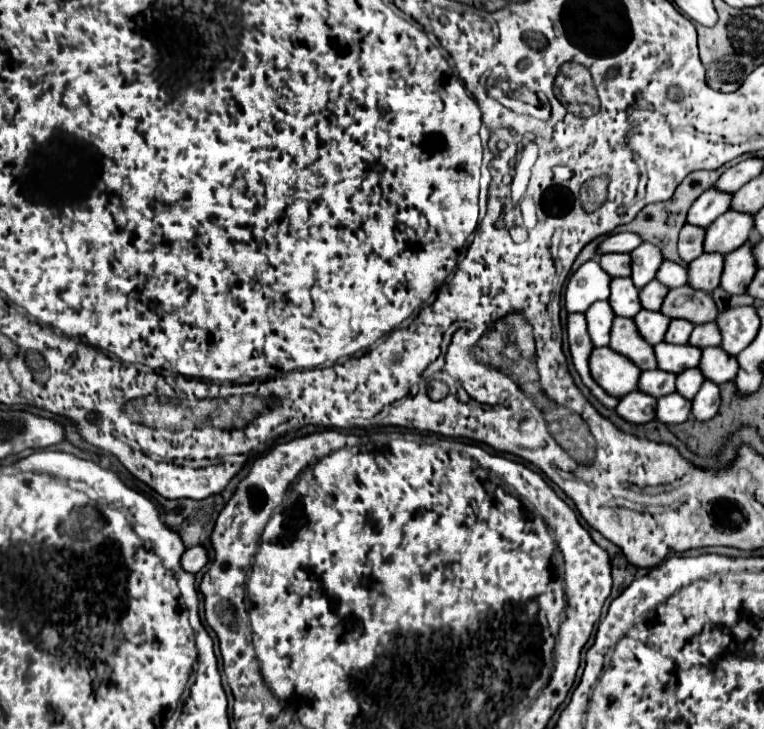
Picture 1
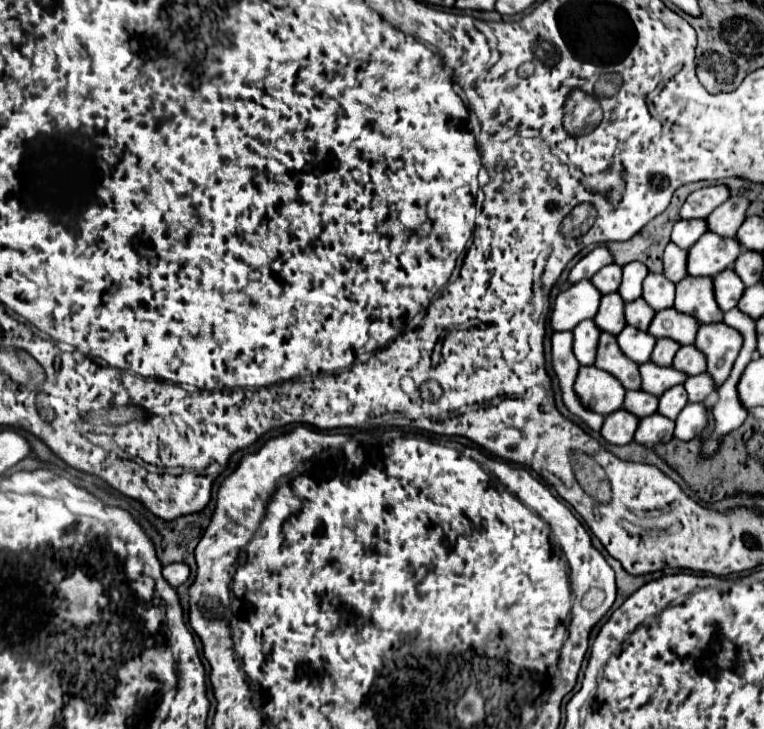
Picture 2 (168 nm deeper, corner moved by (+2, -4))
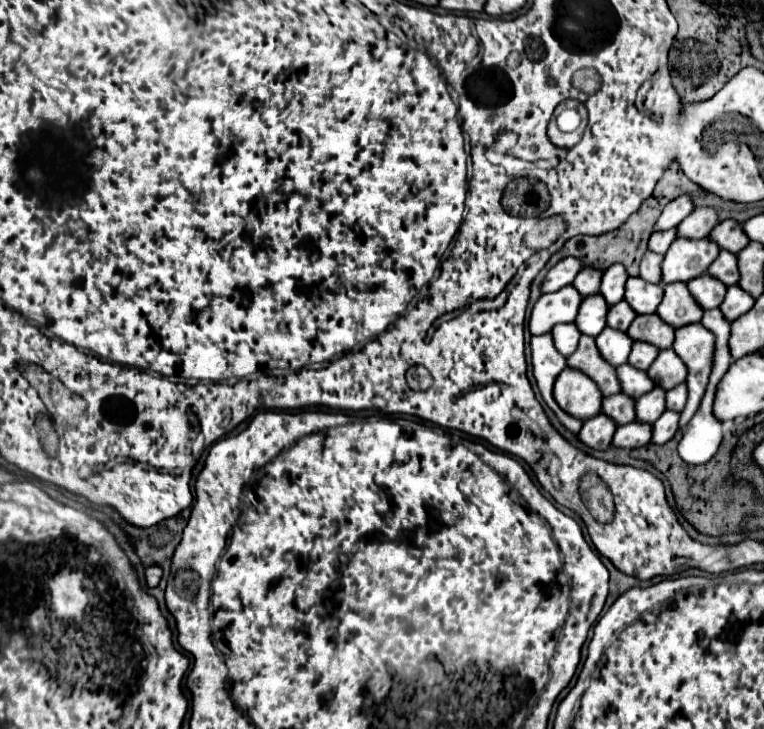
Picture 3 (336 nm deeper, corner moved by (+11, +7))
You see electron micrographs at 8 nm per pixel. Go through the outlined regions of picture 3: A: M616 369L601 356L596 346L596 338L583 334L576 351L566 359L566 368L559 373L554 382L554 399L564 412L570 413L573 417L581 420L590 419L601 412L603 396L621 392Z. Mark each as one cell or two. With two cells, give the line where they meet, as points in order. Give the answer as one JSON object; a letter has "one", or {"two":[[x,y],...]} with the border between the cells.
{"A":{"two":[[566,367],[573,367],[587,375],[599,389],[602,396]]}}

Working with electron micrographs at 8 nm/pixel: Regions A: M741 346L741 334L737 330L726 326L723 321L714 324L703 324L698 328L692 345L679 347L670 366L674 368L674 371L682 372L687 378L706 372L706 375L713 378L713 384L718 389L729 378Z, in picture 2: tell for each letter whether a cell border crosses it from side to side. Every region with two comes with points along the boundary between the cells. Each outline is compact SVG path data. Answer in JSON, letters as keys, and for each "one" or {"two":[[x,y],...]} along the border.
{"A":{"two":[[691,345],[704,356],[706,371]]}}

